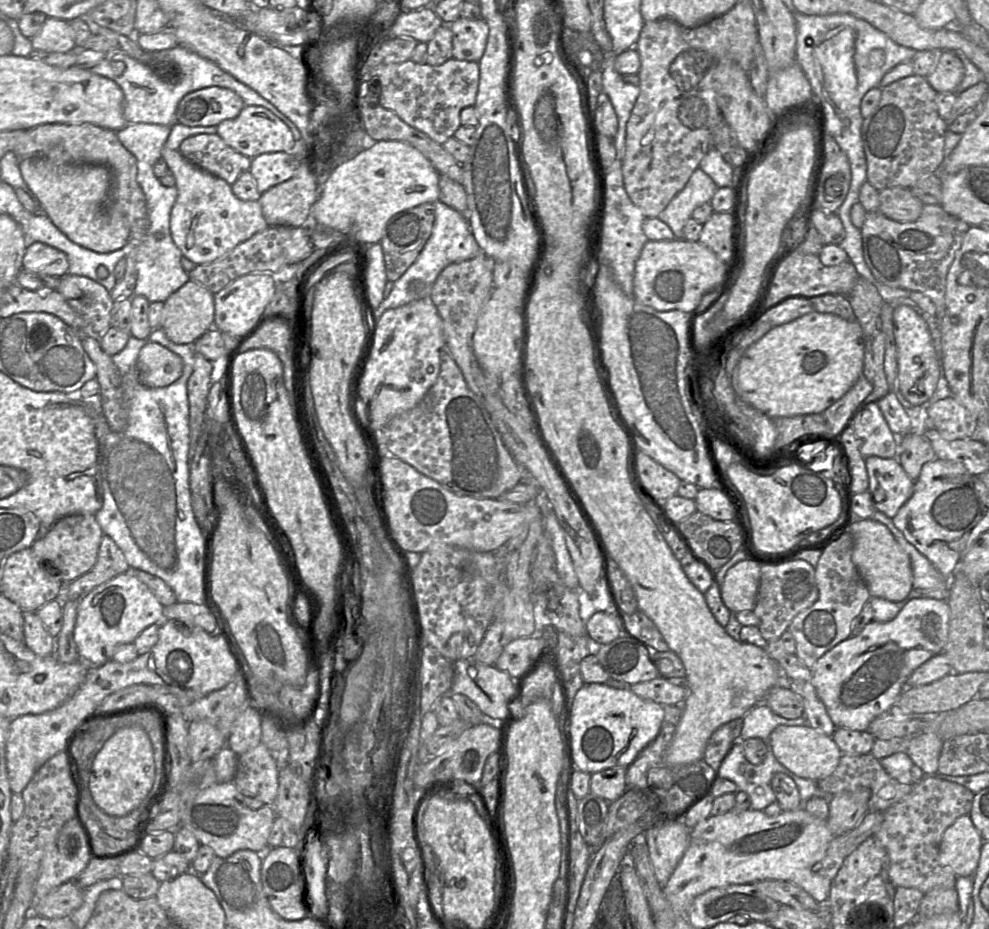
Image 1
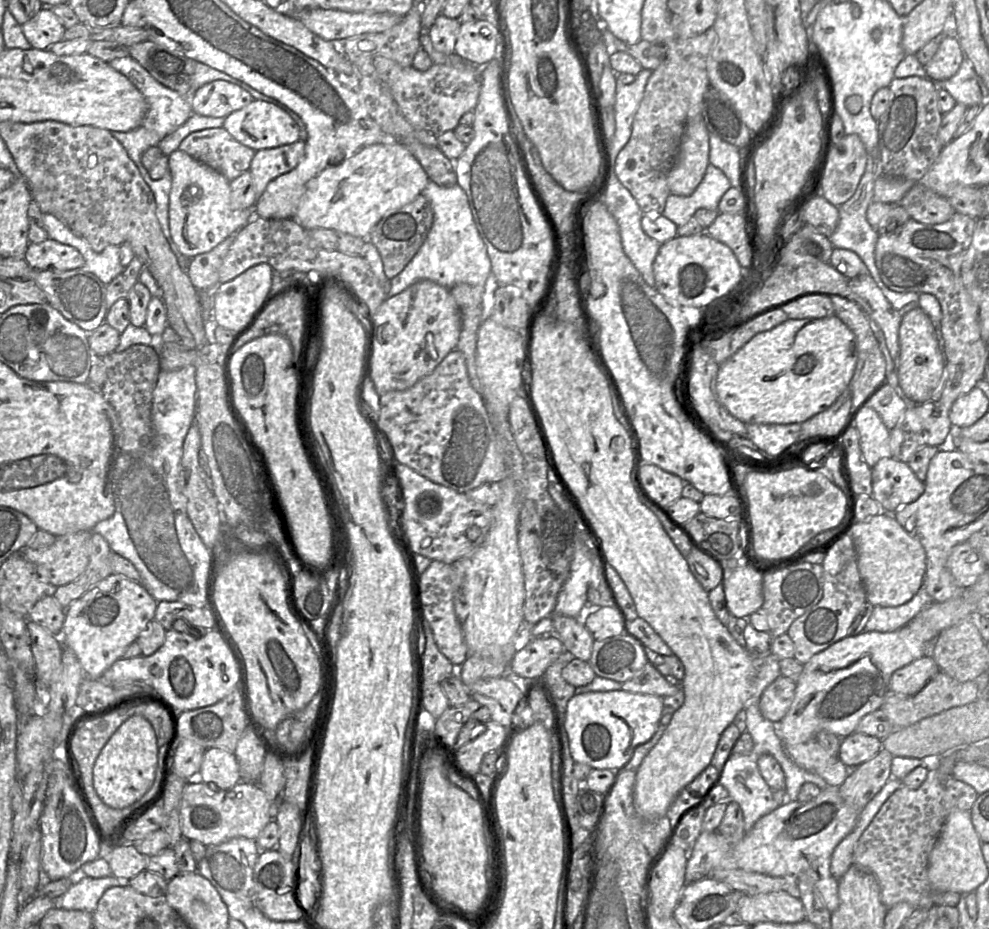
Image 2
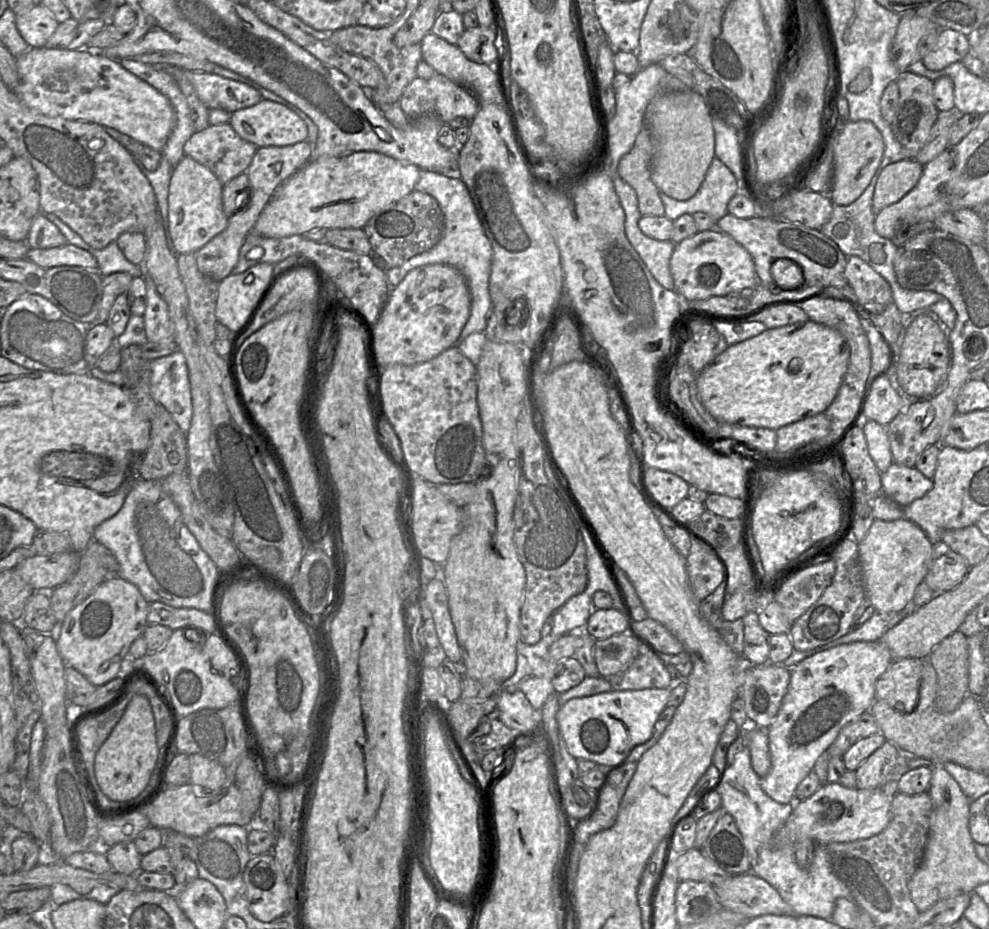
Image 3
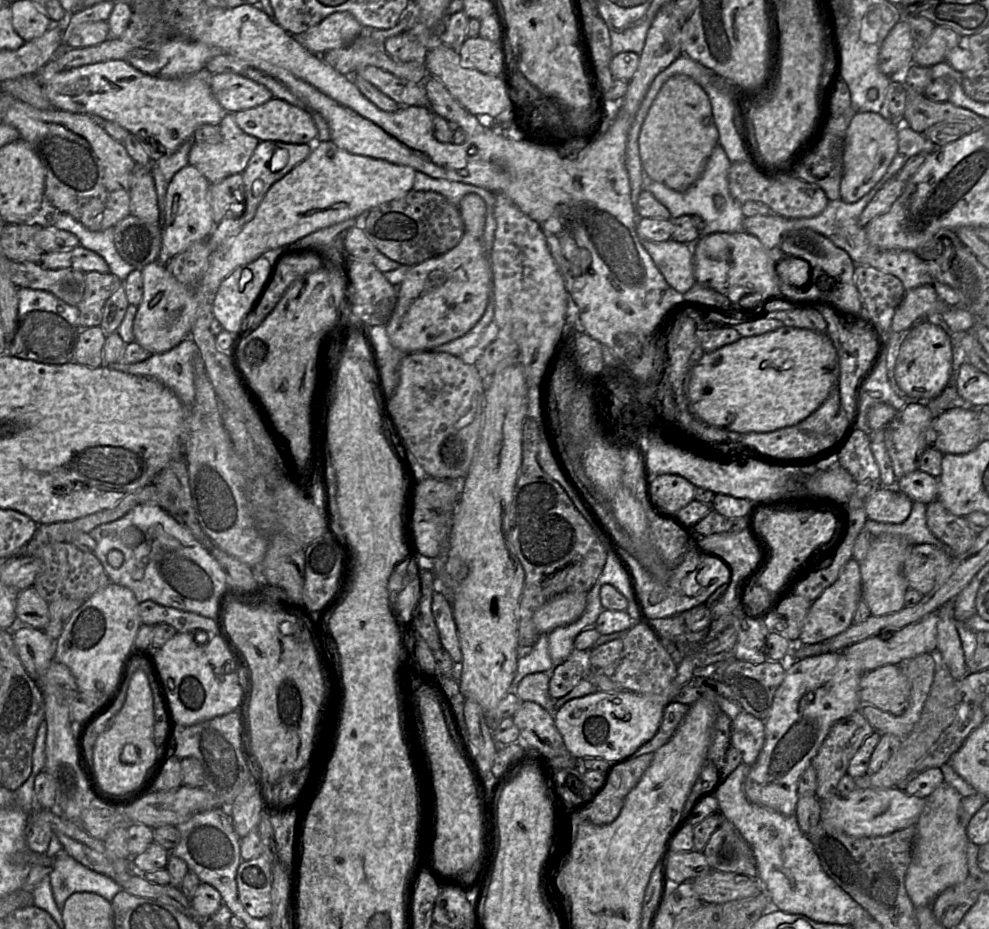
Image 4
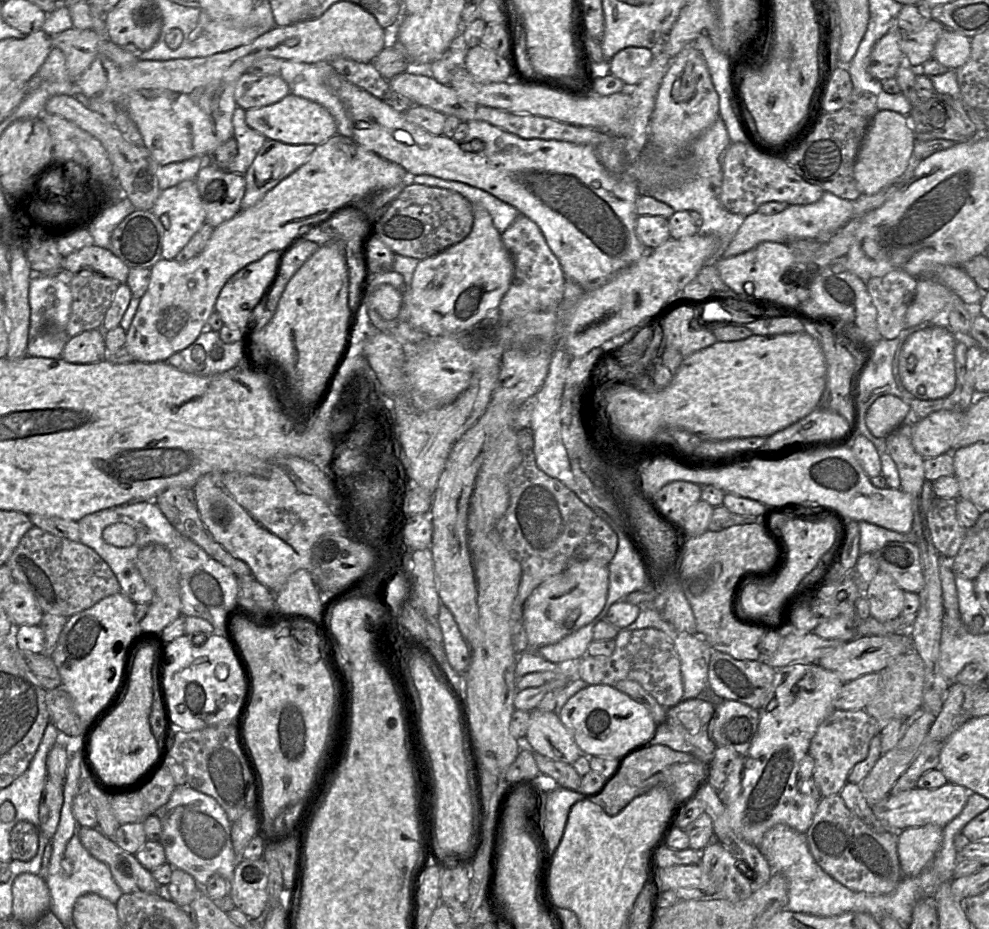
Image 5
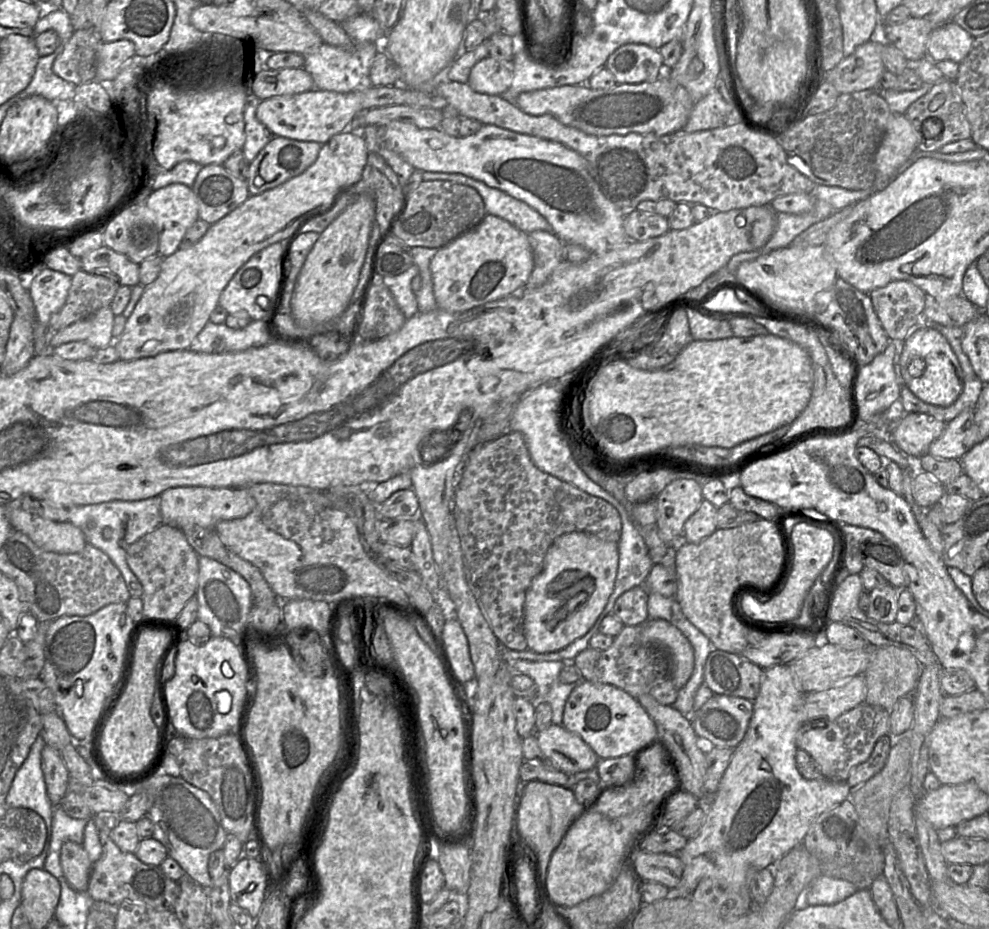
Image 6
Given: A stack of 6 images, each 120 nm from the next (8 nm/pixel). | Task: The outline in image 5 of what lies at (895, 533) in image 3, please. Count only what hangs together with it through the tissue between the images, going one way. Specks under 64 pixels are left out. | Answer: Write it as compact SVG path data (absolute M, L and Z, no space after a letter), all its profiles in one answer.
M879 571L874 579L863 585L863 595L870 606L870 615L886 622L898 618L904 606L904 591L886 573Z

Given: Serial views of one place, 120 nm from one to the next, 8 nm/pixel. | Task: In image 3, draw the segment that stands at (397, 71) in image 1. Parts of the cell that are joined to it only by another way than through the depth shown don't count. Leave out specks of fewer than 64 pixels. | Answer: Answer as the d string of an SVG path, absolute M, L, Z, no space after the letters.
M436 73L429 79L416 77L404 89L399 105L409 119L415 119L419 116L436 116L443 123L464 116L473 119L477 113L480 102L477 97L465 87L451 81L442 74Z

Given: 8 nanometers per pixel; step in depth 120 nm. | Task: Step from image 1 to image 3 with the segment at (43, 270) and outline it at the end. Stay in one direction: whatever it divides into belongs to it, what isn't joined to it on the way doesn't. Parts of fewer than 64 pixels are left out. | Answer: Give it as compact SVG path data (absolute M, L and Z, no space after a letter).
M70 243L55 248L30 249L26 258L42 268L78 266L90 271L98 268L93 255Z

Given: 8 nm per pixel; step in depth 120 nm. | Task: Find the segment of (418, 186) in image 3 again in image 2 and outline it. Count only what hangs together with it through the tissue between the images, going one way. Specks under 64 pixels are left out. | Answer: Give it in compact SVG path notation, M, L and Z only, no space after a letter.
M429 180L421 192L431 203L433 224L428 236L415 256L395 277L386 298L395 296L420 280L431 280L448 289L459 283L485 286L491 272L487 248L475 225L465 191L456 183L445 187Z

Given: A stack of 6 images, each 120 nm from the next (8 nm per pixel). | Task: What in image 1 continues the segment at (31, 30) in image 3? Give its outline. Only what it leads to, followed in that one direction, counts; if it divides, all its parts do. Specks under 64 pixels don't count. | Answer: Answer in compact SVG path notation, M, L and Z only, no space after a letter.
M47 17L41 30L30 40L33 50L45 52L66 53L76 46L69 22L53 17Z

